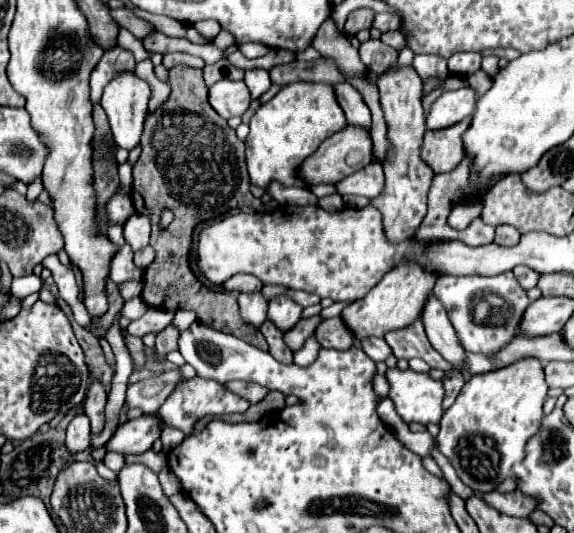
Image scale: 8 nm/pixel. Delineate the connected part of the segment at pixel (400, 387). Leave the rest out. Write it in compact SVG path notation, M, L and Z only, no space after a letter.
M389 369L387 371L387 381L391 385L391 401L395 405L395 411L405 423L439 423L443 415L443 385L441 381L431 379L427 373L415 373L411 369L399 371L399 369Z

